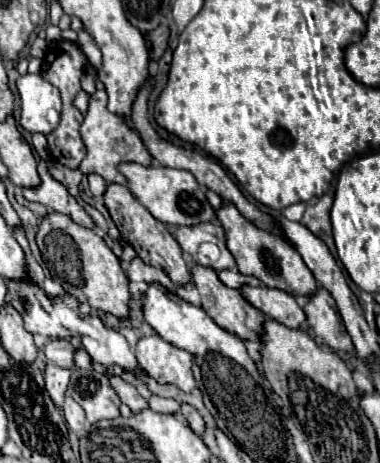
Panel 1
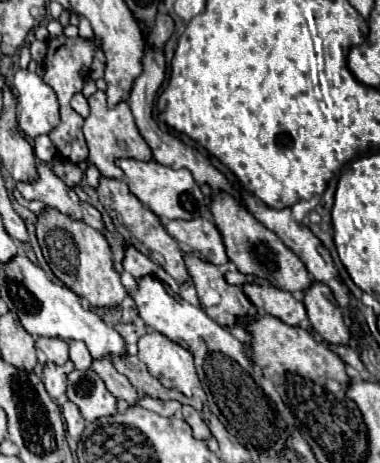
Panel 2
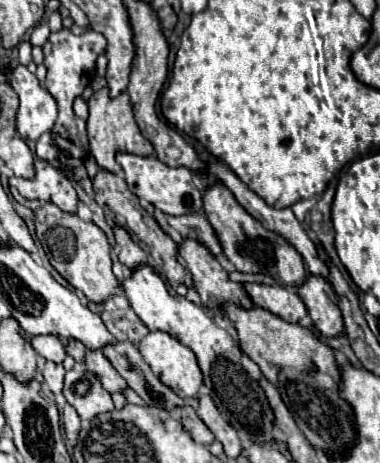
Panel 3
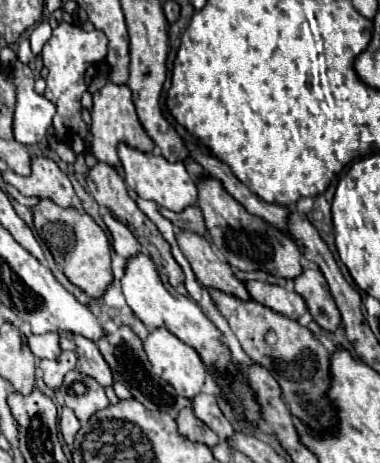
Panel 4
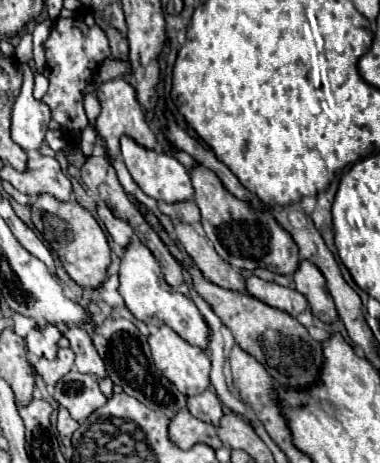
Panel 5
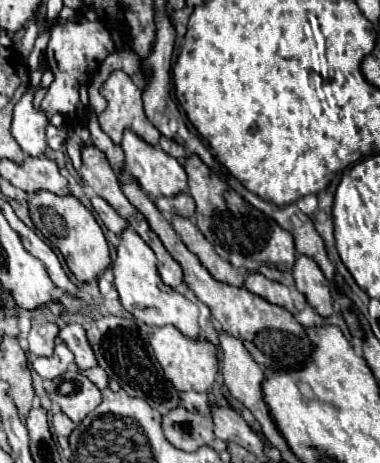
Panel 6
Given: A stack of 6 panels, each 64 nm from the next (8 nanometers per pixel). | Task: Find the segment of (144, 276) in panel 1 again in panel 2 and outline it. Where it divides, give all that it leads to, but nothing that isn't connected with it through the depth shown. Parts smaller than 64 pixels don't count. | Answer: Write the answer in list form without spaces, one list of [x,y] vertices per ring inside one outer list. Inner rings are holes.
[[[128,246],[128,250],[126,250],[124,270],[130,272],[136,280],[140,280],[144,276],[154,276],[158,280],[166,278],[166,272],[158,264],[154,264],[152,260],[148,260],[142,252],[138,252],[134,246]]]

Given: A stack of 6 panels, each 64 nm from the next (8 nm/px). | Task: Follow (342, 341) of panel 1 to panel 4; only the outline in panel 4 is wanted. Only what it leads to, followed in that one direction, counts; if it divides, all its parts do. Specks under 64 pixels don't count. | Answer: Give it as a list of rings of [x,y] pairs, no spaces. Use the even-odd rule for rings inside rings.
[[[308,268],[294,280],[294,284],[296,292],[304,298],[314,322],[322,330],[334,332],[342,324],[342,320],[332,294],[326,292],[326,278],[322,276],[322,272],[318,268]]]

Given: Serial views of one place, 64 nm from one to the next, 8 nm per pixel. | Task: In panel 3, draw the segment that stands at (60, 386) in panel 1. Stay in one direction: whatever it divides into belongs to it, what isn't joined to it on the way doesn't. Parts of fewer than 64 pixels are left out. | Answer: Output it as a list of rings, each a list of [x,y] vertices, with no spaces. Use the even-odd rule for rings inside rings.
[[[66,356],[66,360],[62,364],[54,364],[54,362],[46,362],[44,366],[44,384],[52,394],[60,394],[62,392],[62,384],[64,384],[64,374],[74,368],[76,362]]]

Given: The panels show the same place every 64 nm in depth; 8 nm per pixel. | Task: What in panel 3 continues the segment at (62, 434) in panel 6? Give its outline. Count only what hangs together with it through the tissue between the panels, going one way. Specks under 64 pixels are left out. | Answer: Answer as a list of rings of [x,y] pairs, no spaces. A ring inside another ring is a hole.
[[[66,404],[64,410],[62,410],[62,420],[64,420],[64,430],[66,430],[66,436],[70,442],[76,442],[78,438],[78,432],[80,432],[80,418],[78,418],[78,412]]]

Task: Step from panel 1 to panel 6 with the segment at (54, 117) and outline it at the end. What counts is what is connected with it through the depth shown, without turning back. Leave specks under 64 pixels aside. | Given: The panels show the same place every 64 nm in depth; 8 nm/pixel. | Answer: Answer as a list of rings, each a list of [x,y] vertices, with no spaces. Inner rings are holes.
[[[28,86],[24,96],[14,106],[12,136],[28,156],[42,156],[48,146],[44,136],[44,130],[48,126],[48,116],[44,110],[34,108],[32,94],[34,90],[32,86]]]

